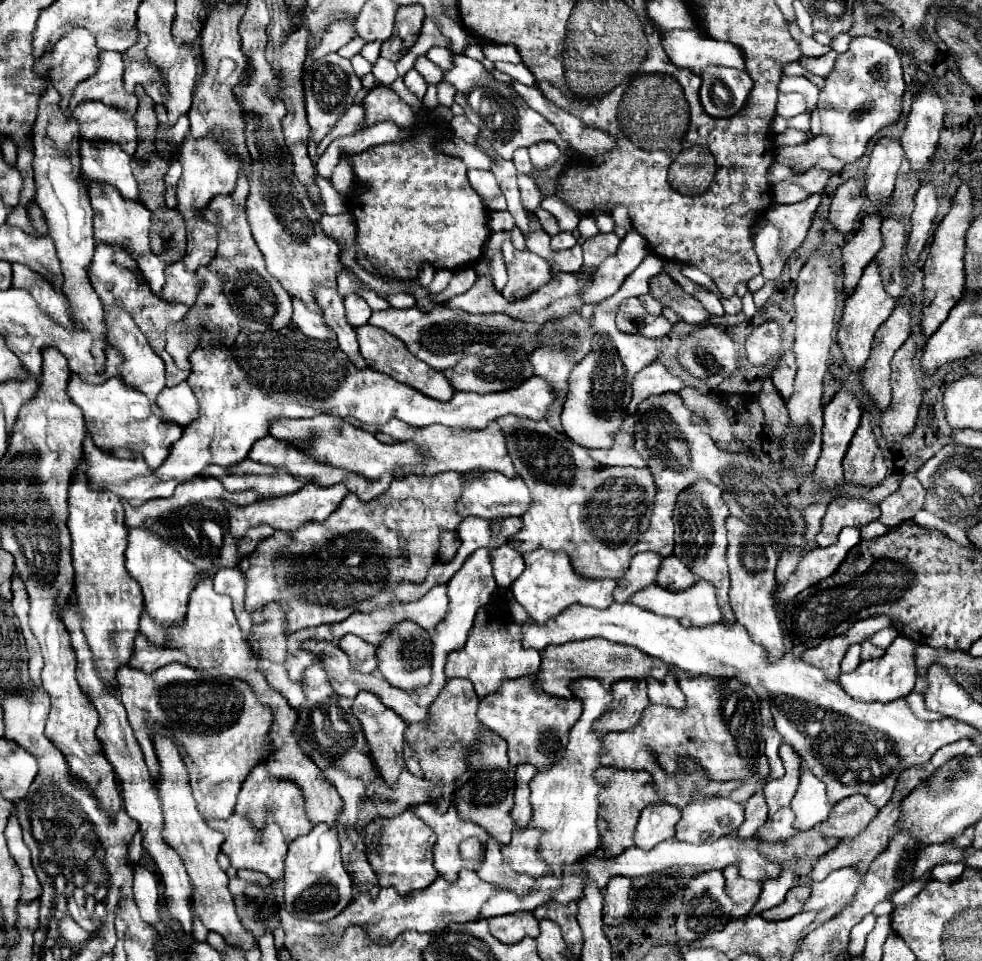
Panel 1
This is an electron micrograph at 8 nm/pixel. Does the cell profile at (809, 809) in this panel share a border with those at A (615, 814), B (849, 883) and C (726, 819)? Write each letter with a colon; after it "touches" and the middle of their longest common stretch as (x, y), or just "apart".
A: apart
B: apart
C: apart

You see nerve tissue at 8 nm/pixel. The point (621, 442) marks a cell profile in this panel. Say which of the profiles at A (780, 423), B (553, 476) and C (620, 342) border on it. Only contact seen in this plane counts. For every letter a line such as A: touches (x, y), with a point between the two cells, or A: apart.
A: apart
B: touches (589, 455)
C: touches (609, 447)

